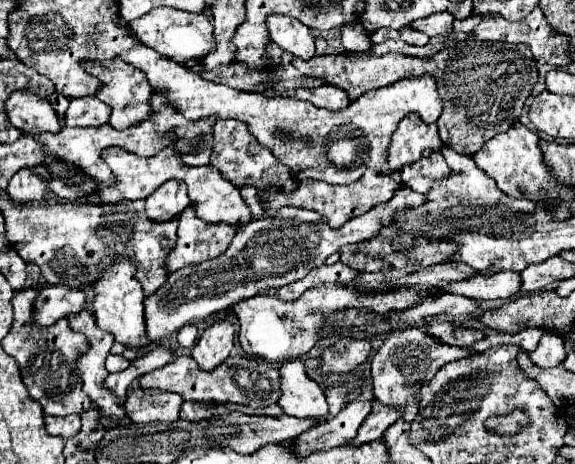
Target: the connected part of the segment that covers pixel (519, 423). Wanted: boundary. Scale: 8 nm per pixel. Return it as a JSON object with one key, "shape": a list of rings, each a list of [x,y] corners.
{"shape":[[[513,410],[505,416],[489,418],[489,422],[485,422],[485,428],[501,436],[513,436],[513,434],[519,434],[527,424],[529,424],[529,416],[525,414],[525,410]]]}

